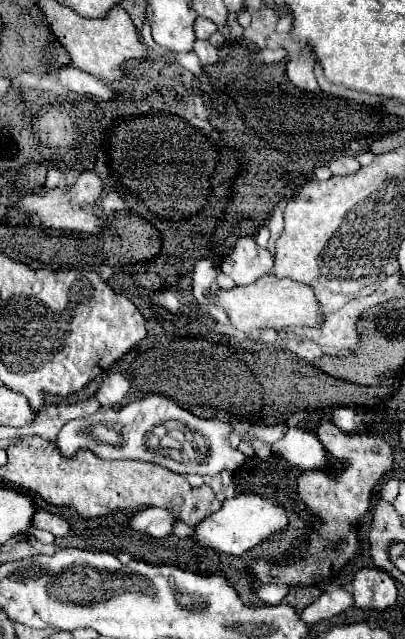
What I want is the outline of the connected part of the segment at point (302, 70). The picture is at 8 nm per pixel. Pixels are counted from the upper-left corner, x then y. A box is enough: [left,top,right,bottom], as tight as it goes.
[286,46,318,92]

